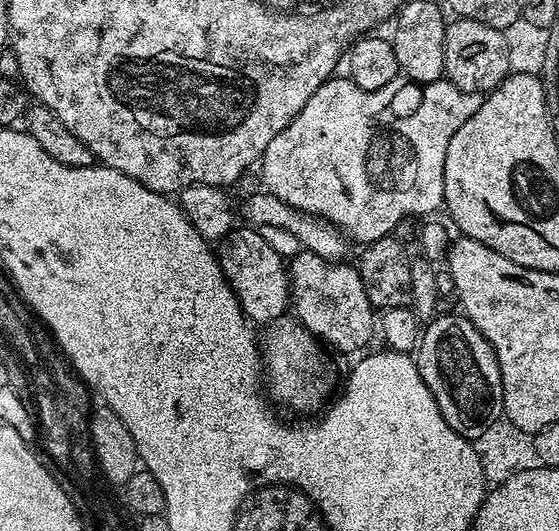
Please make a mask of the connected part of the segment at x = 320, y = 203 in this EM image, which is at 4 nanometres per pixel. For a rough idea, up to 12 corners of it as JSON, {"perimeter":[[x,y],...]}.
{"perimeter":[[321,83],[262,188],[360,246],[444,208],[484,94]]}

